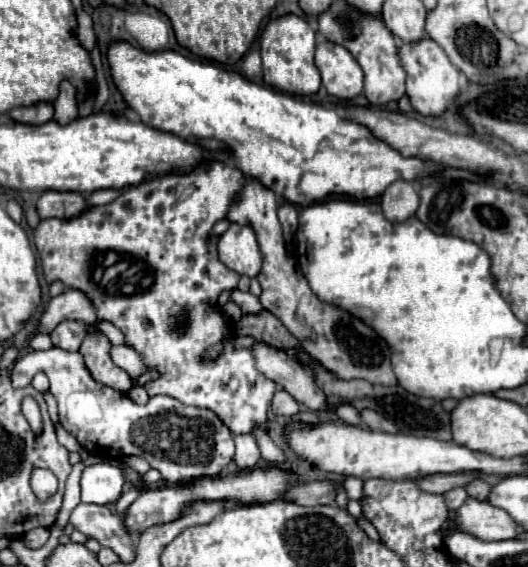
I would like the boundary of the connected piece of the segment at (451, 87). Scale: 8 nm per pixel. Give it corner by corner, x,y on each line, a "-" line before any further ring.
424,37
418,43
402,43
400,49
400,63
406,71
406,95
412,103
412,107
426,117
440,117
448,111
450,103
456,101
460,93
460,71
448,61
442,47
438,47
430,37

